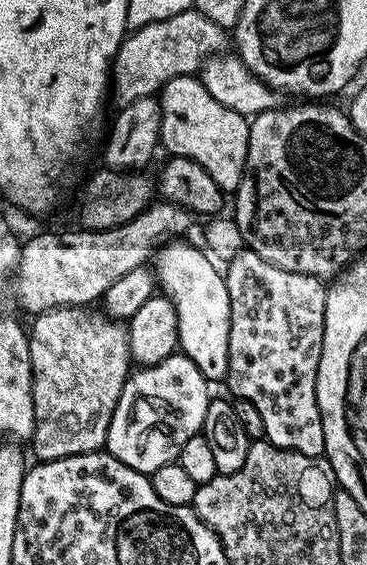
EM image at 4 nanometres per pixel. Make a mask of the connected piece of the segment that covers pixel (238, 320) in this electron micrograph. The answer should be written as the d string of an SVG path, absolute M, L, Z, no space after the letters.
M242 249L224 268L223 274L231 301L228 394L251 401L251 405L259 409L268 442L304 456L320 458L325 452L325 438L317 404L317 370L325 332L326 284L310 275L279 269L279 265L263 261L263 257L248 249Z

